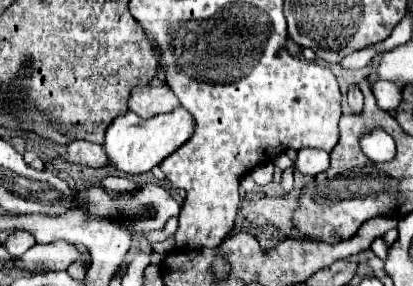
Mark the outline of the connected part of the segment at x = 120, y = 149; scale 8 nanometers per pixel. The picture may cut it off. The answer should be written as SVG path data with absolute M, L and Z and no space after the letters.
M176 106L172 112L158 114L154 118L142 120L134 116L132 112L126 112L124 116L118 116L106 132L104 150L110 158L110 162L124 174L142 174L158 166L166 156L170 156L174 150L178 150L190 136L194 134L194 116L182 106Z

